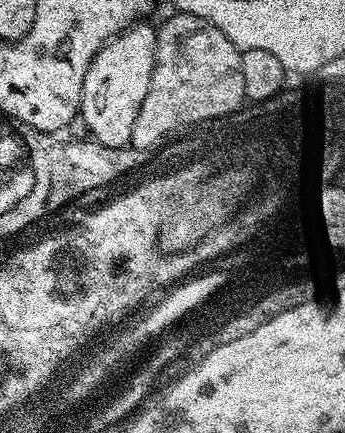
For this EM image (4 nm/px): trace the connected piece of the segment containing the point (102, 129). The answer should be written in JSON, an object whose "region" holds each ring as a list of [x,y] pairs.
{"region":[[[137,22],[109,40],[88,67],[79,115],[84,117],[91,139],[102,146],[123,148],[131,145],[134,118],[138,118],[146,90],[150,90],[157,29],[144,23],[148,22]]]}

